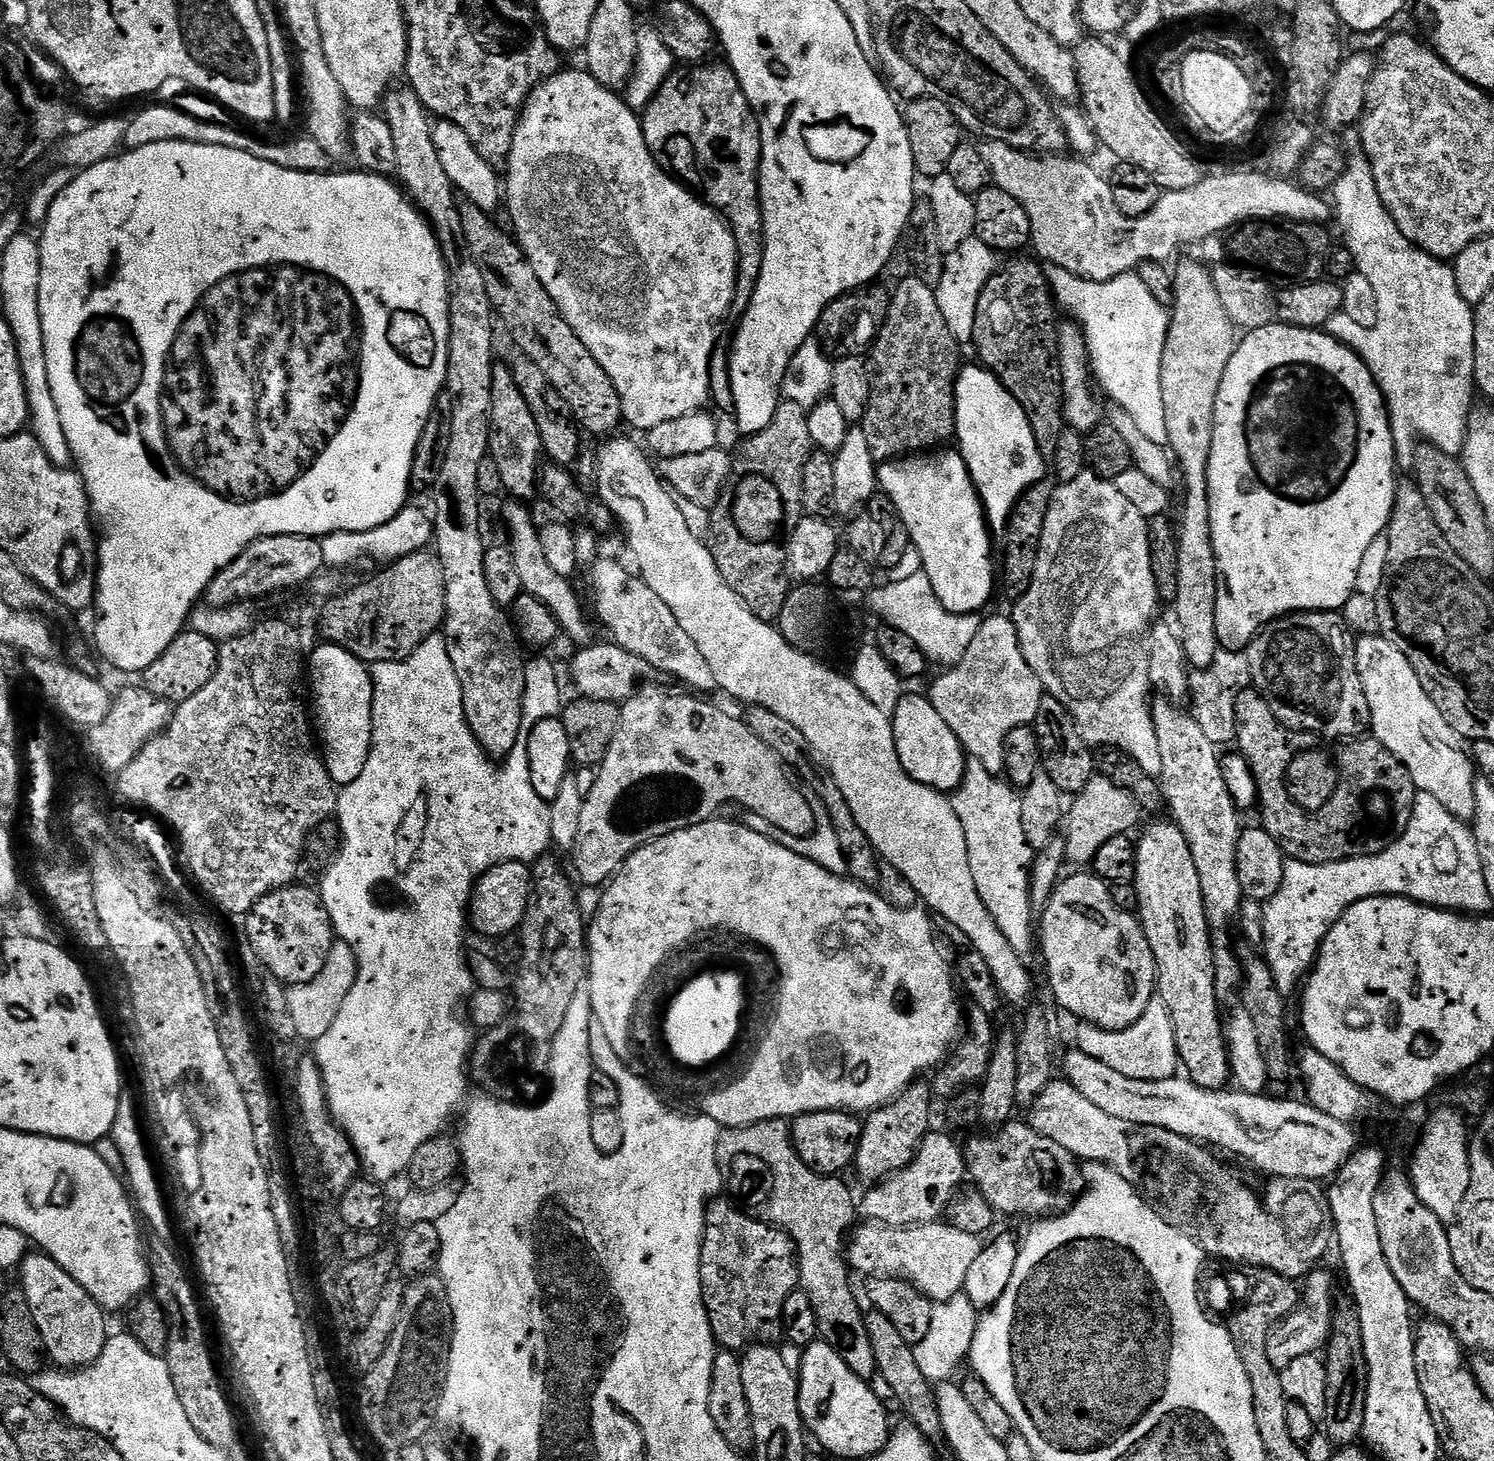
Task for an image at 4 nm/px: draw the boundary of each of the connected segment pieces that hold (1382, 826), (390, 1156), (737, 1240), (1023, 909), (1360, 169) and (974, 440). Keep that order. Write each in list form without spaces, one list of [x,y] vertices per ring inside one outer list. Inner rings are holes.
[[[1252,686],[1238,694],[1235,721],[1237,722],[1235,747],[1240,747],[1237,748],[1239,755],[1246,758],[1256,779],[1256,798],[1258,809],[1260,808],[1259,823],[1268,831],[1270,838],[1278,842],[1288,860],[1307,864],[1329,864],[1349,860],[1355,856],[1373,856],[1386,851],[1410,826],[1417,786],[1410,778],[1404,763],[1394,758],[1394,754],[1390,754],[1390,750],[1386,750],[1386,746],[1379,744],[1375,738],[1357,738],[1345,743],[1340,753],[1335,753],[1334,761],[1339,769],[1337,788],[1321,809],[1307,812],[1302,806],[1296,805],[1288,793],[1287,770],[1296,755],[1313,747],[1312,733],[1296,732],[1293,728],[1287,728],[1282,721],[1276,719],[1274,710],[1270,710],[1264,695]]]
[[[443,635],[426,638],[426,642],[422,642],[422,646],[414,650],[414,654],[410,654],[410,658],[373,664],[370,671],[372,749],[366,758],[366,766],[362,766],[362,774],[358,774],[354,782],[343,785],[339,793],[334,816],[340,825],[342,847],[318,884],[322,902],[332,919],[335,935],[354,950],[358,962],[358,978],[354,986],[350,986],[350,994],[346,994],[346,1002],[342,1002],[342,1010],[338,1010],[338,1018],[334,1018],[330,1030],[326,1030],[322,1038],[314,1041],[314,1055],[320,1072],[324,1075],[324,1089],[328,1095],[328,1109],[332,1112],[332,1119],[344,1129],[355,1146],[363,1171],[376,1183],[387,1185],[388,1180],[394,1179],[395,1176],[403,1177],[407,1173],[414,1154],[418,1154],[418,1146],[437,1139],[443,1133],[440,1131],[447,1126],[448,1119],[455,1114],[456,1107],[463,1102],[464,1095],[468,1092],[474,1035],[472,1036],[473,1029],[466,1019],[466,1005],[474,991],[474,981],[472,972],[468,969],[468,956],[466,951],[464,952],[464,927],[467,929],[470,924],[468,905],[472,902],[472,889],[485,872],[502,862],[539,860],[549,851],[552,835],[549,801],[538,798],[538,793],[530,783],[530,754],[527,747],[517,746],[503,761],[502,766],[498,766],[497,761],[493,760],[474,738],[470,726],[466,723],[466,714],[462,706],[462,686],[458,686],[458,674],[454,674],[454,666],[450,663],[450,654],[446,651]],[[383,884],[397,888],[401,898],[408,905],[405,908],[387,908],[386,905],[379,904],[376,901],[376,891]]]
[[[731,1199],[715,1200],[707,1205],[704,1213],[704,1241],[700,1251],[700,1281],[708,1321],[712,1327],[712,1339],[721,1349],[735,1353],[753,1344],[775,1345],[784,1335],[780,1321],[782,1306],[786,1306],[786,1298],[790,1298],[790,1294],[800,1288],[800,1262],[796,1258],[796,1243],[784,1233],[784,1229],[763,1224],[761,1220],[749,1216]]]
[[[974,759],[967,761],[962,782],[951,793],[950,799],[954,806],[954,814],[958,814],[958,822],[962,822],[962,830],[966,830],[966,850],[970,854],[970,870],[974,874],[974,882],[978,886],[978,894],[990,910],[994,922],[998,922],[998,930],[1006,934],[1006,942],[1014,946],[1014,954],[1027,966],[1035,969],[1038,964],[1038,932],[1034,927],[1034,905],[1030,894],[1030,878],[1034,850],[1026,842],[1026,830],[1022,830],[1021,793],[1008,783],[1007,779],[990,774],[982,762]]]
[[[1355,127],[1343,129],[1342,147],[1346,153],[1346,163],[1344,165],[1344,173],[1342,178],[1338,178],[1330,189],[1330,203],[1334,209],[1335,223],[1340,223],[1340,228],[1344,231],[1343,247],[1350,250],[1350,254],[1354,254],[1354,262],[1356,263],[1356,271],[1366,274],[1366,279],[1370,281],[1370,286],[1374,286],[1376,297],[1378,298],[1378,322],[1373,328],[1361,328],[1359,330],[1348,330],[1352,332],[1339,333],[1339,340],[1348,348],[1352,348],[1362,359],[1364,364],[1372,372],[1373,378],[1376,379],[1376,385],[1380,388],[1380,392],[1384,395],[1384,404],[1388,407],[1388,421],[1392,427],[1392,437],[1396,443],[1396,463],[1401,469],[1412,470],[1416,458],[1416,450],[1418,445],[1423,442],[1432,444],[1438,450],[1442,450],[1446,454],[1459,457],[1464,450],[1464,439],[1468,433],[1468,417],[1474,411],[1474,403],[1472,404],[1472,392],[1477,391],[1476,387],[1476,371],[1474,370],[1474,362],[1476,355],[1474,354],[1474,308],[1465,302],[1462,294],[1458,292],[1458,282],[1454,282],[1454,274],[1452,273],[1451,263],[1434,258],[1430,254],[1423,252],[1418,246],[1414,246],[1410,242],[1410,238],[1406,238],[1402,234],[1402,230],[1398,230],[1398,222],[1394,222],[1394,218],[1390,218],[1390,214],[1386,210],[1386,206],[1382,202],[1382,198],[1378,194],[1378,186],[1374,186],[1374,174],[1372,167],[1368,161],[1368,156],[1360,147],[1360,133]]]
[[[979,363],[961,367],[960,375],[956,377],[956,434],[955,443],[958,451],[965,460],[972,479],[973,486],[983,504],[984,515],[988,527],[993,533],[1000,534],[1008,527],[1008,520],[1012,516],[1014,506],[1020,501],[1020,496],[1027,488],[1032,488],[1039,480],[1045,479],[1044,464],[1046,468],[1045,453],[1040,451],[1038,442],[1034,438],[1034,430],[1030,430],[1030,418],[1026,418],[1026,410],[1018,406],[1018,398],[1002,386],[1002,382],[993,372]]]

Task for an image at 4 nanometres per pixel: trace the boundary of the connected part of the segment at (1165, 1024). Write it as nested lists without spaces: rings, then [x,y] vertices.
[[[1153,995],[1150,1006],[1134,1022],[1134,1026],[1108,1032],[1097,1024],[1081,1023],[1076,1032],[1075,1047],[1079,1051],[1090,1054],[1090,1058],[1098,1058],[1098,1062],[1106,1062],[1118,1074],[1126,1074],[1126,1078],[1135,1080],[1165,1080],[1177,1075],[1181,1067],[1180,1056],[1176,1053],[1174,1042],[1174,1022],[1170,1022],[1170,1010],[1166,1010],[1166,1002],[1160,995]]]

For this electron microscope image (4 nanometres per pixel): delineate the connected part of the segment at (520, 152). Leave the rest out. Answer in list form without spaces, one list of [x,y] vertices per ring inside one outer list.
[[[561,70],[528,95],[514,130],[506,161],[507,172],[506,204],[508,200],[508,216],[512,219],[511,231],[514,239],[524,251],[530,266],[534,266],[538,282],[546,286],[546,294],[554,298],[562,318],[570,322],[570,330],[574,330],[574,334],[582,338],[582,346],[586,346],[586,350],[594,354],[594,362],[598,362],[598,366],[606,370],[610,382],[614,382],[614,390],[618,390],[618,398],[622,402],[625,421],[641,428],[641,433],[646,434],[654,426],[662,426],[662,422],[674,422],[674,418],[701,411],[707,405],[704,403],[712,388],[712,376],[708,371],[712,368],[716,331],[720,328],[720,319],[729,315],[736,289],[736,240],[724,217],[705,204],[697,193],[661,170],[646,146],[641,117],[633,112],[623,95],[599,84],[587,70]]]

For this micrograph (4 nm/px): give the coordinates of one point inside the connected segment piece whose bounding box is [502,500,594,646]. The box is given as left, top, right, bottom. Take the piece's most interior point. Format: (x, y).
(542, 582)

